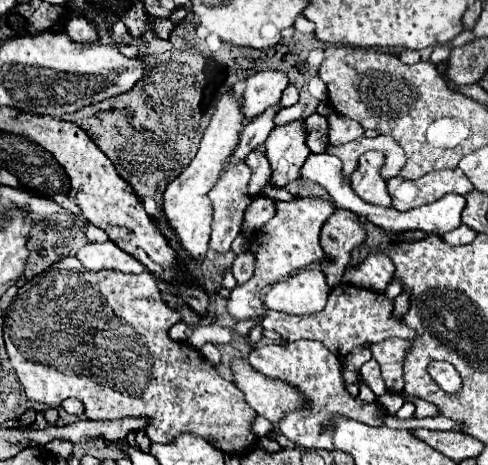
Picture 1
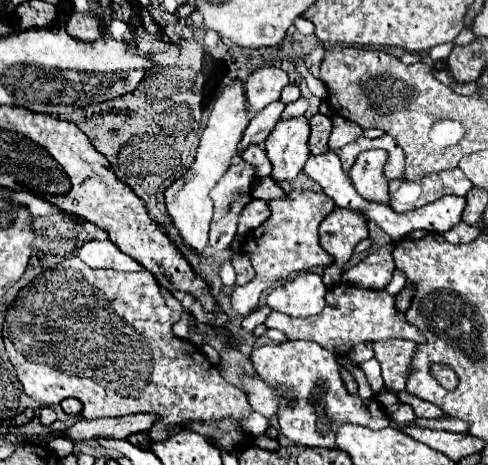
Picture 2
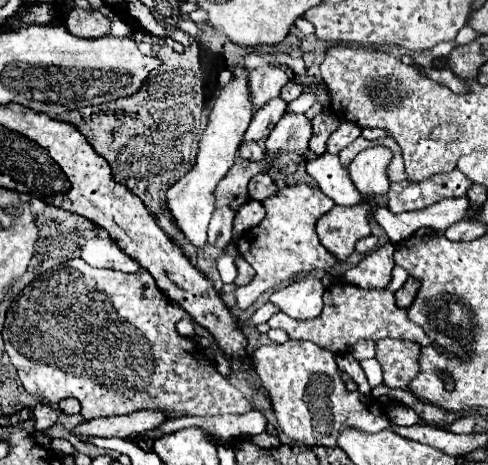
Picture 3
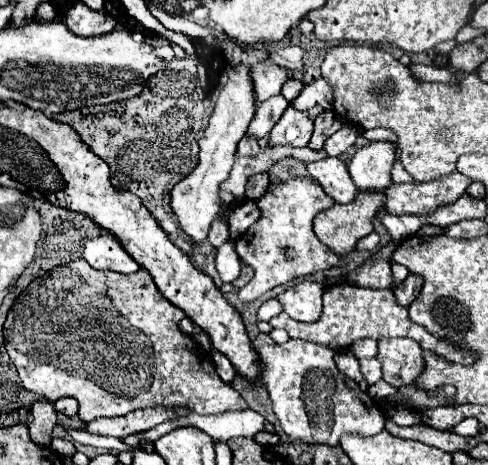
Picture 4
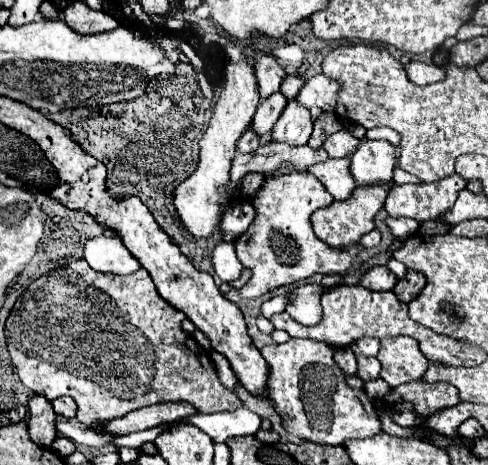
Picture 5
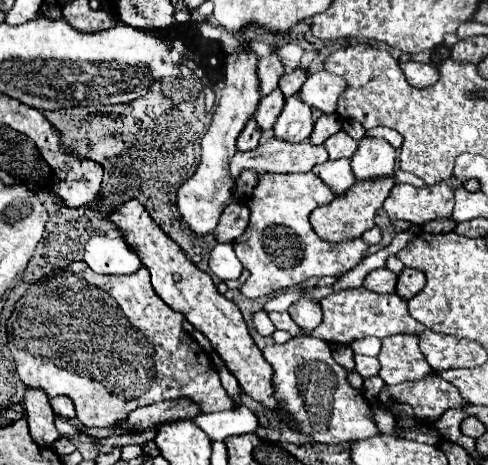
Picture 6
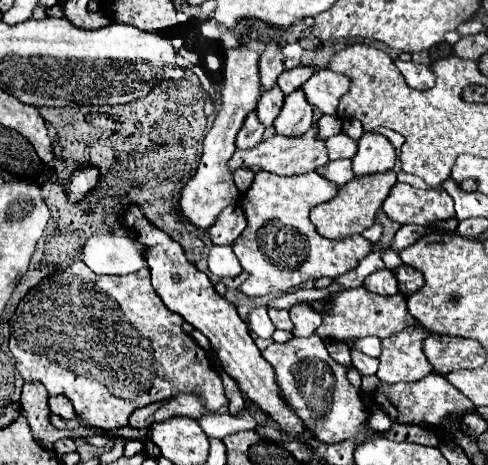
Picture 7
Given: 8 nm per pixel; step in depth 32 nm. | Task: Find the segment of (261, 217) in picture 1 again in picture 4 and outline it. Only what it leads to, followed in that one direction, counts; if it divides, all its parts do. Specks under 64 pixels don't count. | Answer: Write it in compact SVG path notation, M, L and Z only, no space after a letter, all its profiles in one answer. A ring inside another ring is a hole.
M246 200L244 204L238 204L230 214L228 214L228 230L230 230L230 238L228 240L236 240L238 236L242 236L252 222L256 222L260 218L260 210L256 208L254 200Z

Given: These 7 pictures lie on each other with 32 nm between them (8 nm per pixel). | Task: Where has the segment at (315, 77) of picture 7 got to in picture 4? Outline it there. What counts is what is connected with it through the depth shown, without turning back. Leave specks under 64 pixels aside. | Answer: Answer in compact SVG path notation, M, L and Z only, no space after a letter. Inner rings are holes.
M316 78L310 84L304 86L304 90L300 92L300 96L292 102L296 104L296 108L300 110L310 110L314 106L322 106L324 110L332 110L334 106L334 94L332 94L332 86L328 84L326 78Z

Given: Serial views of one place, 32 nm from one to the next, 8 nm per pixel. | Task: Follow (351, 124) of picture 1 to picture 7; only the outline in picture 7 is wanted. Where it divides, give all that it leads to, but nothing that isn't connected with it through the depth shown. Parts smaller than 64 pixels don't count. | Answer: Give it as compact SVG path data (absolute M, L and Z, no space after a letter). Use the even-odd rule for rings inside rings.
M336 134L336 136L332 136L332 138L328 138L326 140L326 144L328 144L328 152L330 152L330 160L338 160L338 158L354 158L354 154L356 154L356 142L350 138L350 136L346 136L346 134Z

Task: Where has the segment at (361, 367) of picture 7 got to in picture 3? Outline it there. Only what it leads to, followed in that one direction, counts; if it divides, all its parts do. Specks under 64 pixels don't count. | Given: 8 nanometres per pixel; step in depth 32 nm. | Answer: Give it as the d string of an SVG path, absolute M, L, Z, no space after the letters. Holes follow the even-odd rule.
M372 358L372 360L362 360L360 366L362 366L362 370L364 370L370 386L382 384L382 368L380 368L380 362L378 362L376 358Z

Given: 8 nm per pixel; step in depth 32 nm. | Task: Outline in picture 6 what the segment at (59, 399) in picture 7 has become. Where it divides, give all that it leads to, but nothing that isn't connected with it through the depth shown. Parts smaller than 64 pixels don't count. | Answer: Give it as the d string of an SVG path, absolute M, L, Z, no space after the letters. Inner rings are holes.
M57 396L50 399L49 402L56 416L62 416L62 418L76 418L76 414L74 414L74 404L70 402L70 398L67 396Z

